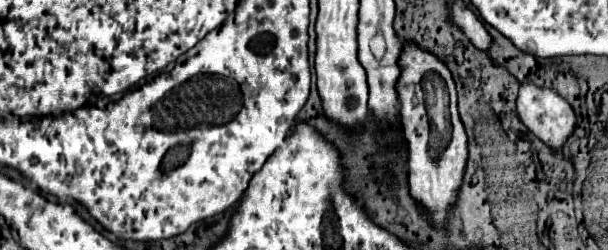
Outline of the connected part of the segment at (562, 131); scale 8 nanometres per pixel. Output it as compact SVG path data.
M522 86L516 108L526 128L554 150L560 150L574 130L572 106L554 90Z

